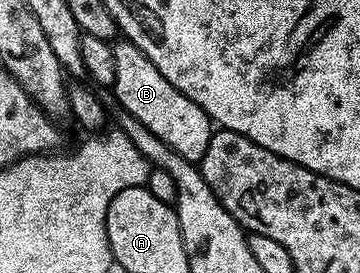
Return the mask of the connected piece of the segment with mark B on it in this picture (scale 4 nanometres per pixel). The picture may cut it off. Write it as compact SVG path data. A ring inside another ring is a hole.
M117 41L113 43L115 53L115 81L113 82L112 94L117 94L120 110L131 113L155 137L159 137L175 153L183 153L187 161L200 164L203 153L207 153L207 145L211 141L215 130L214 124L209 118L209 114L195 101L191 101L163 73L159 73L157 66L152 63L133 43L128 41Z

